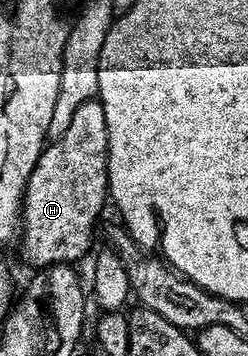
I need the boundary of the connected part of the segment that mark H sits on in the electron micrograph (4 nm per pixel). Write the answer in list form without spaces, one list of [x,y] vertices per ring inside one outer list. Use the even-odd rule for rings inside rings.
[[[92,98],[84,105],[80,105],[80,109],[76,109],[75,116],[72,117],[72,125],[68,125],[68,129],[64,129],[64,133],[60,138],[47,142],[46,147],[40,153],[40,157],[36,161],[36,169],[32,169],[32,177],[28,177],[28,185],[24,193],[24,201],[22,202],[22,230],[20,232],[20,244],[22,243],[22,255],[28,262],[34,266],[34,269],[43,267],[54,267],[57,263],[67,265],[77,264],[77,259],[85,253],[90,247],[90,242],[94,239],[94,226],[98,223],[98,218],[102,215],[102,206],[108,203],[108,125],[104,121],[104,105],[98,102],[97,98]]]

